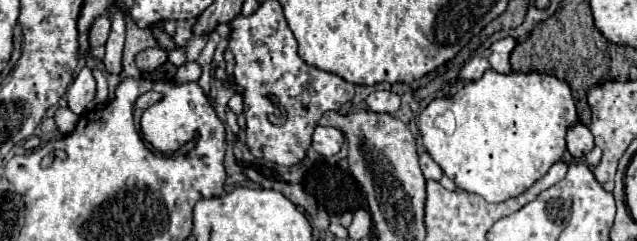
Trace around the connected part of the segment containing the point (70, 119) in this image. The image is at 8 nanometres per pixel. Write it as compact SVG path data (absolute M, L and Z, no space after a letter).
M58 108L56 110L56 124L58 124L58 130L62 134L68 134L76 128L76 122L78 122L78 114L74 114L70 108Z

